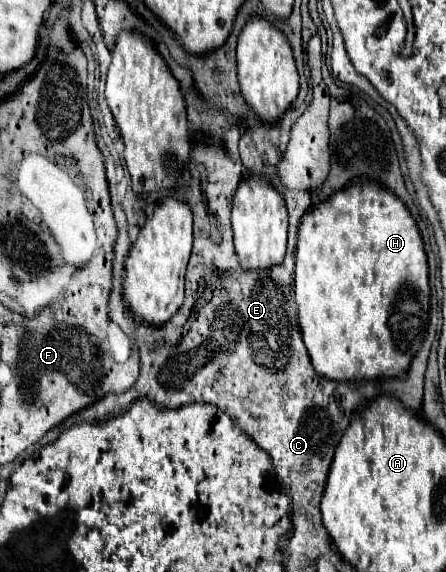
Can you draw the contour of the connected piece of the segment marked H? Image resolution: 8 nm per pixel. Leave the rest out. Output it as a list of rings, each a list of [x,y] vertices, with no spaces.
[[[374,180],[334,192],[302,216],[294,298],[314,370],[330,380],[402,376],[418,352],[430,310],[424,240],[406,204]]]

